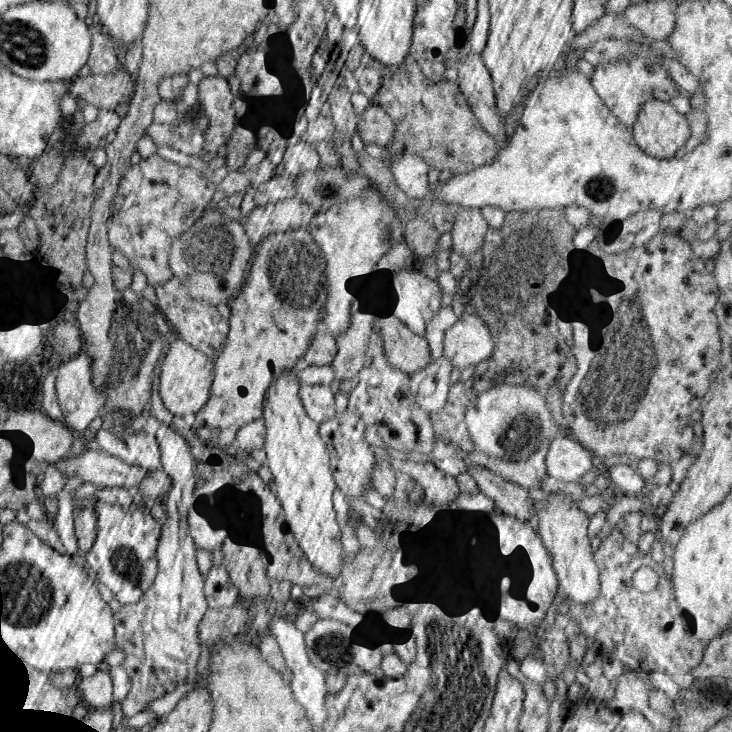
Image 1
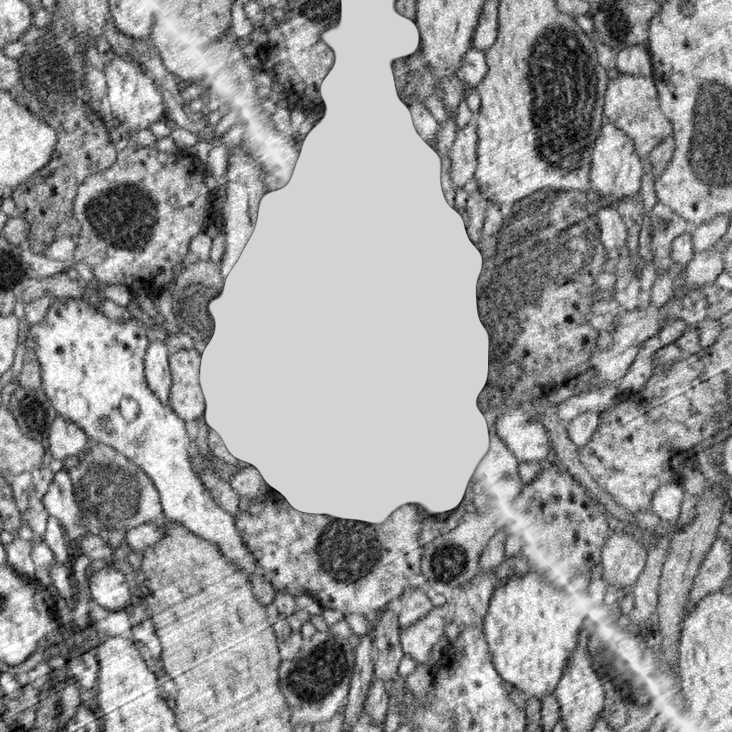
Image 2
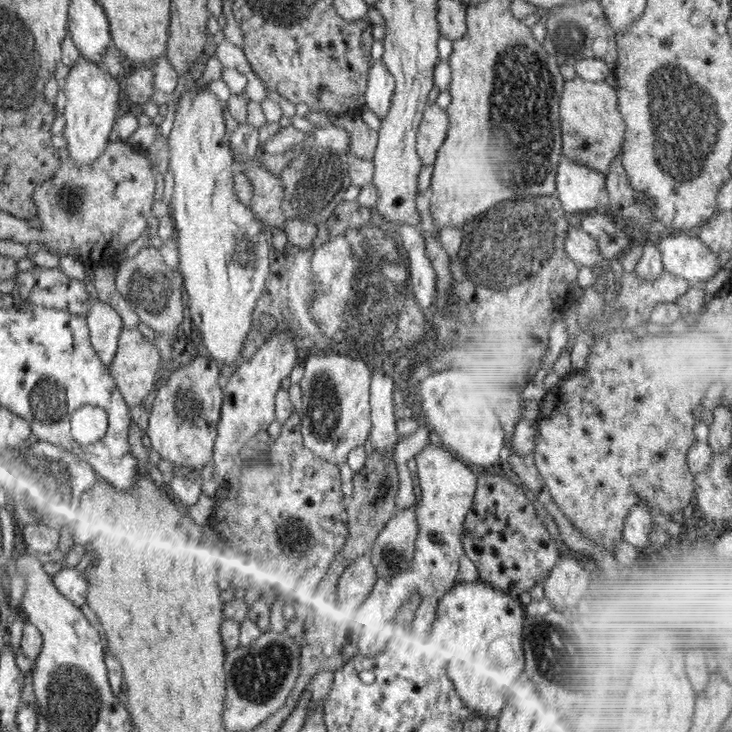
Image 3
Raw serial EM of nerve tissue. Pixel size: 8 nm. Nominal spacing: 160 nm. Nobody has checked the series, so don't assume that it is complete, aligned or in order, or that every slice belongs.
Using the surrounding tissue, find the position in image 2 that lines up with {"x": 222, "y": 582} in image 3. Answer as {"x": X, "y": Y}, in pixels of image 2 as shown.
{"x": 269, "y": 593}

